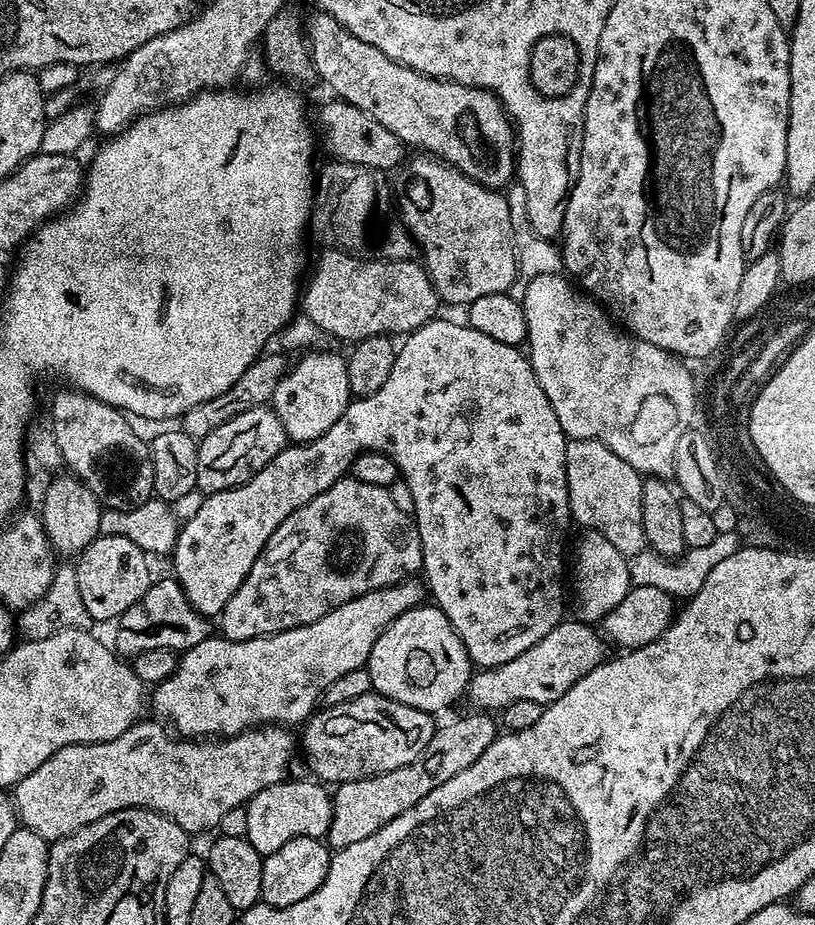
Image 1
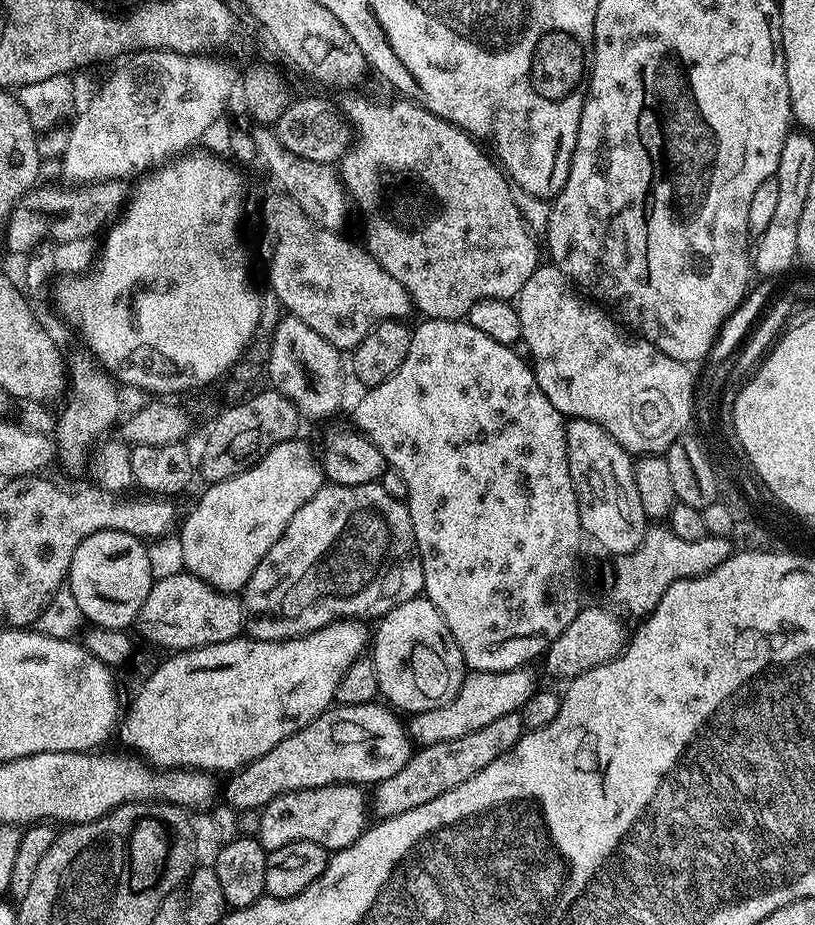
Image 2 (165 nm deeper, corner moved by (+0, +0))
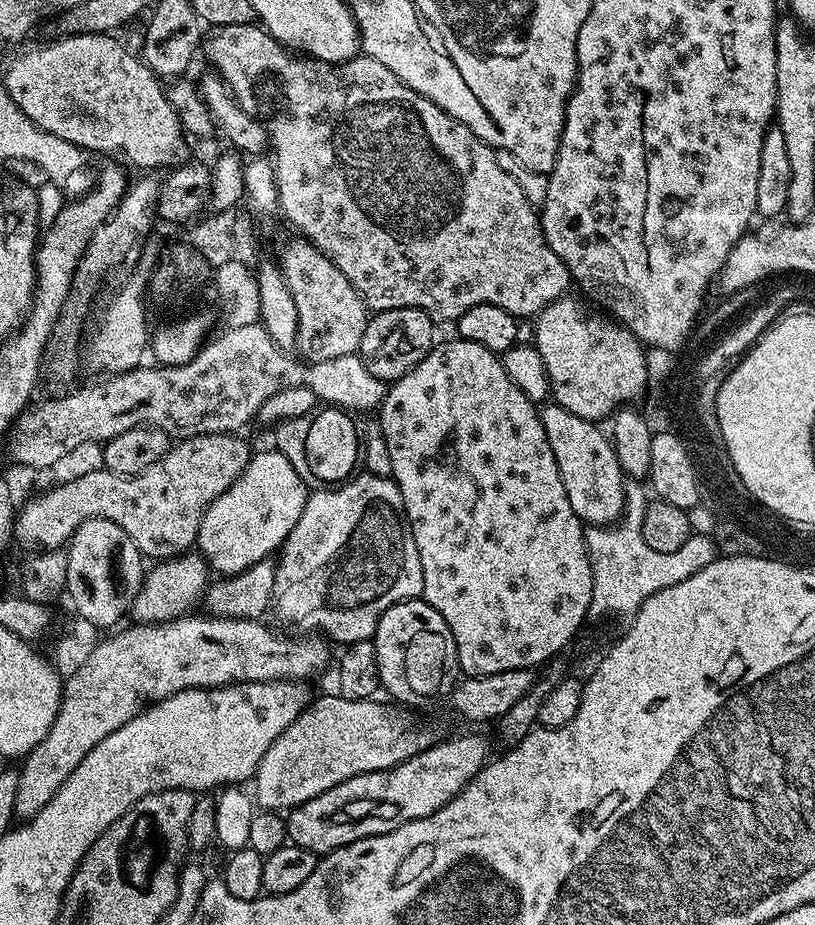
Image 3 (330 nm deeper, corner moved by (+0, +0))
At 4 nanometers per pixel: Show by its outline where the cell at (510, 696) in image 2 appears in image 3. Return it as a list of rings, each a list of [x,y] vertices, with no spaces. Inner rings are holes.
[[[339,694],[320,696],[311,701],[307,708],[274,738],[270,750],[262,754],[262,762],[256,767],[254,800],[263,811],[291,810],[300,804],[310,802],[310,798],[318,798],[318,794],[326,794],[334,786],[346,782],[355,776],[381,772],[387,768],[398,766],[418,754],[422,754],[441,739],[442,733],[432,724],[423,724],[420,720],[412,720],[399,707],[391,703],[379,704],[379,699],[351,700]]]

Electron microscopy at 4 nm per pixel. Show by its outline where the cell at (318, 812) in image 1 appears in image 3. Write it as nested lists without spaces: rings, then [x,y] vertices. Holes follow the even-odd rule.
[[[480,736],[441,739],[414,758],[381,772],[350,778],[287,813],[288,838],[317,854],[327,854],[367,836],[386,834],[399,824],[434,814],[450,802],[489,763],[488,744]]]

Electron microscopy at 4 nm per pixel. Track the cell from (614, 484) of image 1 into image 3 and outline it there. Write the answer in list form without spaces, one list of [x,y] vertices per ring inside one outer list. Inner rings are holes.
[[[548,402],[539,409],[542,430],[546,430],[546,442],[550,442],[550,450],[554,450],[554,462],[558,462],[558,470],[562,474],[562,482],[566,486],[566,498],[570,498],[570,506],[574,506],[574,514],[578,514],[581,522],[588,526],[607,526],[615,524],[624,515],[624,471],[618,466],[618,458],[612,449],[612,441],[607,435],[599,432],[597,425],[590,420],[578,418],[578,414],[570,414],[561,404]]]

